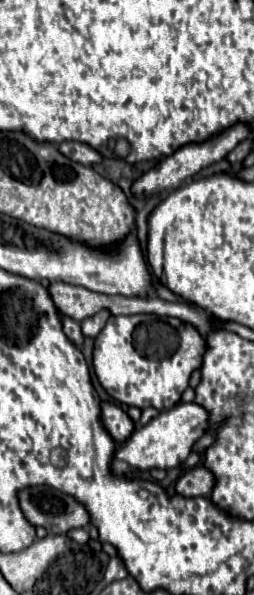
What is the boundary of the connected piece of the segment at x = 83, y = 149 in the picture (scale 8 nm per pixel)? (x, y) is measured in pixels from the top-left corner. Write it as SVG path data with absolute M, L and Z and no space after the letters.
M64 141L58 145L60 153L64 153L68 159L82 163L82 165L96 165L102 161L102 155L98 151L94 151L90 145L86 143L78 143L78 141Z

